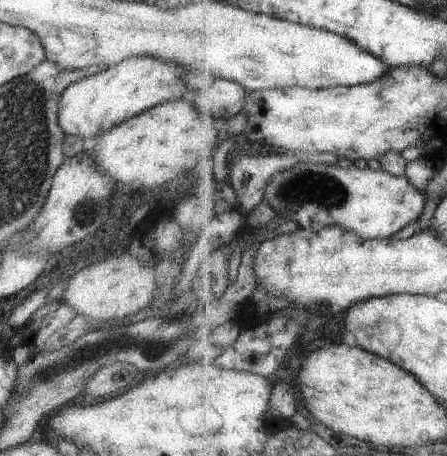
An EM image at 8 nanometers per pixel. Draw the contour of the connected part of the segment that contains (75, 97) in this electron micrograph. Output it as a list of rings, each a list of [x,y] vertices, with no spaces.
[[[150,56],[127,57],[113,66],[103,68],[97,74],[82,78],[63,89],[57,101],[57,124],[64,134],[80,136],[84,141],[91,142],[99,133],[105,132],[136,114],[149,110],[152,106],[173,99],[189,97],[194,89],[189,89],[178,78],[185,70]]]

